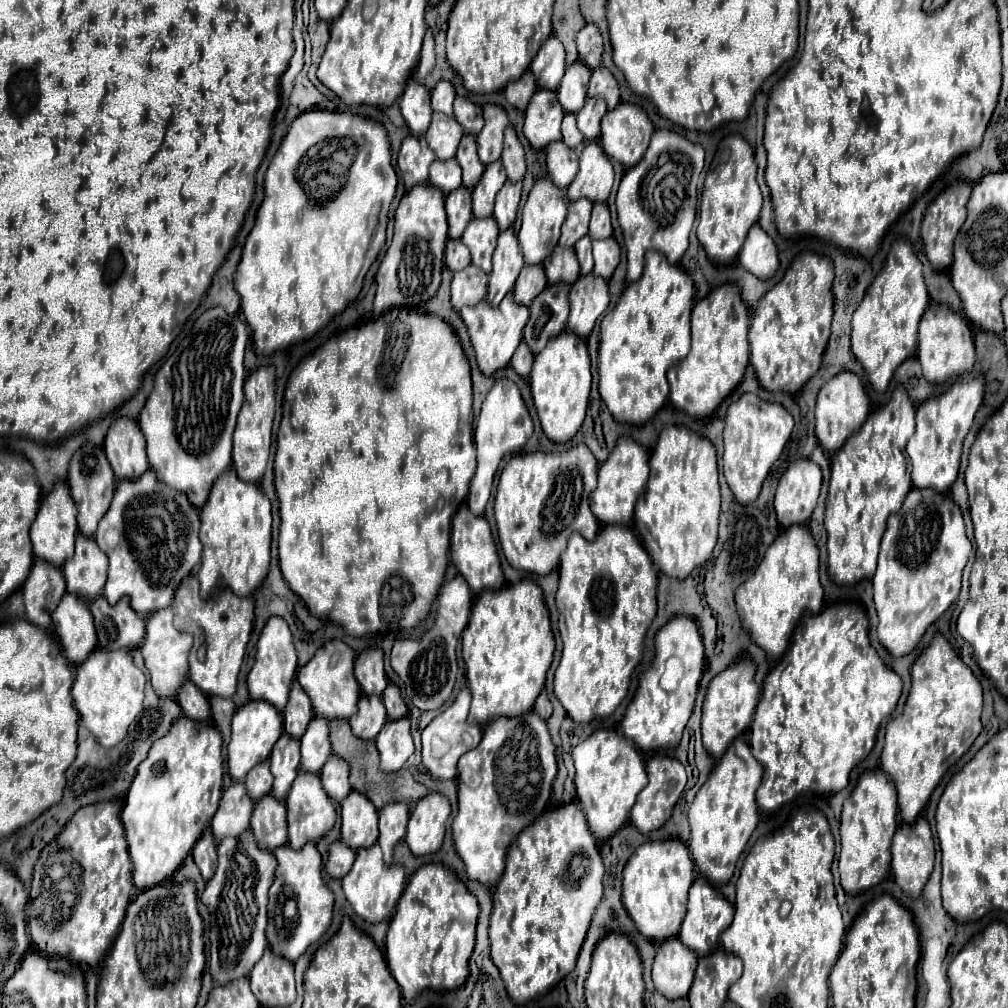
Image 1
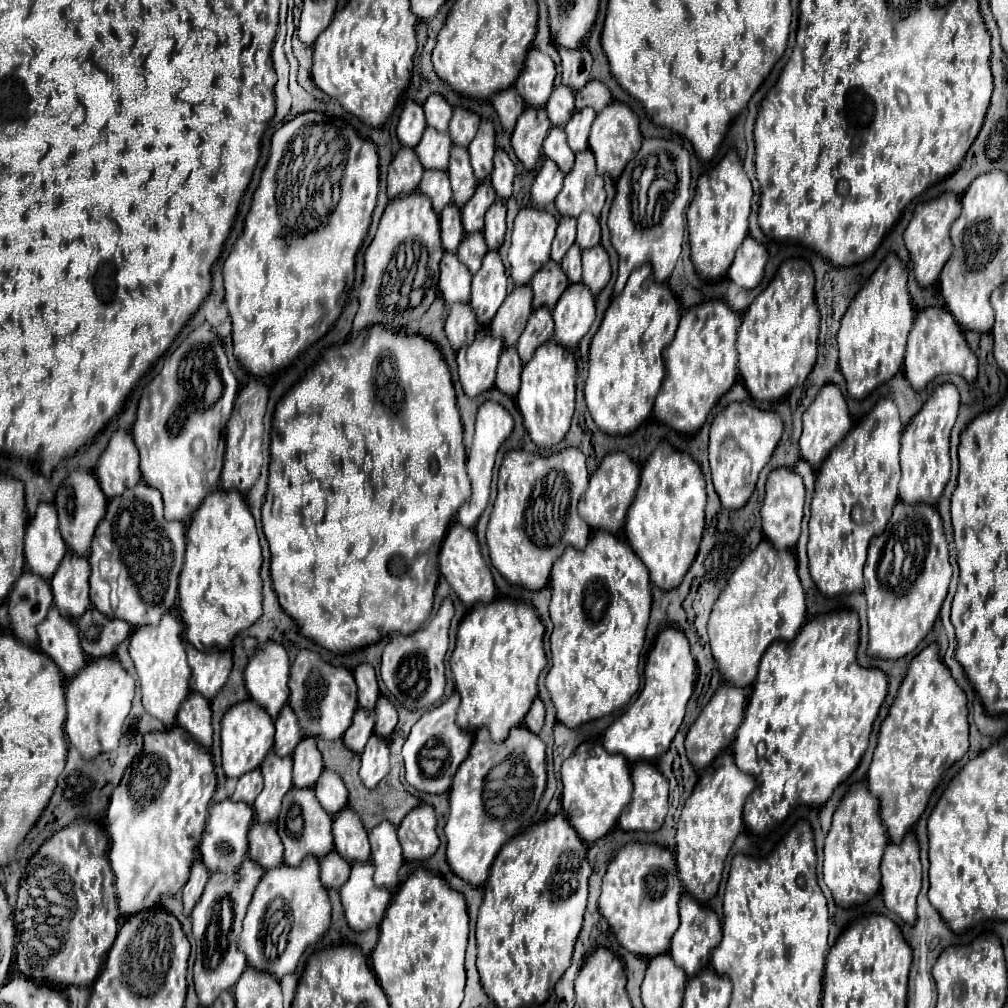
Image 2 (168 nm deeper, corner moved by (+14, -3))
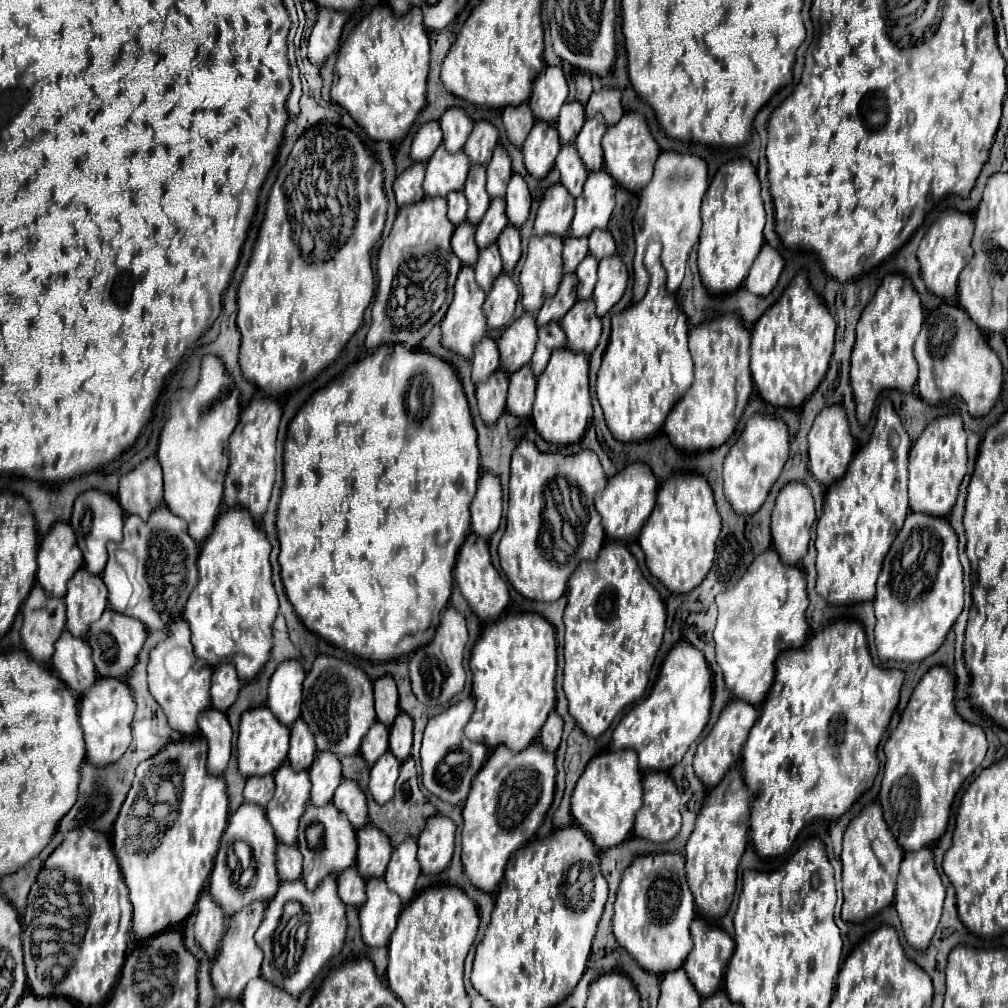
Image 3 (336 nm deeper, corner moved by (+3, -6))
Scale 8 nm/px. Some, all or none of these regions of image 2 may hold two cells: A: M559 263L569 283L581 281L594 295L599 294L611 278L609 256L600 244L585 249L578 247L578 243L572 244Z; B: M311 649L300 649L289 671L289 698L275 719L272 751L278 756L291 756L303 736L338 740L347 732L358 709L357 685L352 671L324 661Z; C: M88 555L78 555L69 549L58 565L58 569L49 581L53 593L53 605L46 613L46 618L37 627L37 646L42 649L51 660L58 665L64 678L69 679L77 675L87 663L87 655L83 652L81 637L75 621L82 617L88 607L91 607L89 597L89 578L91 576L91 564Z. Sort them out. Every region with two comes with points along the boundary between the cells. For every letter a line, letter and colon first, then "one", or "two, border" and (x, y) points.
A: two, border (581, 249), (580, 265), (581, 280)
B: two, border (288, 703), (296, 719), (304, 735)
C: two, border (53, 605), (61, 613), (68, 615), (74, 621)

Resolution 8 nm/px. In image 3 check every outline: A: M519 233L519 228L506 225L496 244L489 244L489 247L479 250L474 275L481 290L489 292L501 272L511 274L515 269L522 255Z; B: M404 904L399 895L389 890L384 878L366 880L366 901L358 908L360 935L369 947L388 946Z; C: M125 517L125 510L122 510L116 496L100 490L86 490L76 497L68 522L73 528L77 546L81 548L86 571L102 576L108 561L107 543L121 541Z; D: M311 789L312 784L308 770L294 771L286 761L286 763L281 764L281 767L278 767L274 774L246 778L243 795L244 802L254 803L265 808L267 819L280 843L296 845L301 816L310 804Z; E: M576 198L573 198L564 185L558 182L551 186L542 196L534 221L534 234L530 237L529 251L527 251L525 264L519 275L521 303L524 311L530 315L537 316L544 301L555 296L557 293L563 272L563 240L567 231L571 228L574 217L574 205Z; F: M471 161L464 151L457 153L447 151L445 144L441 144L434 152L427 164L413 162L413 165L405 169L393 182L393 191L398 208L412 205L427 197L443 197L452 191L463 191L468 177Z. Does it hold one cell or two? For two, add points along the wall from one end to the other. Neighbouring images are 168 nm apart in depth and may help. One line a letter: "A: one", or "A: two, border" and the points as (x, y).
A: two, border (496, 244), (501, 258), (502, 271)
B: one
C: one
D: two, border (274, 774), (275, 787), (273, 795), (265, 808)
E: two, border (534, 234), (552, 233), (563, 239)
F: two, border (426, 164), (422, 181), (425, 195)

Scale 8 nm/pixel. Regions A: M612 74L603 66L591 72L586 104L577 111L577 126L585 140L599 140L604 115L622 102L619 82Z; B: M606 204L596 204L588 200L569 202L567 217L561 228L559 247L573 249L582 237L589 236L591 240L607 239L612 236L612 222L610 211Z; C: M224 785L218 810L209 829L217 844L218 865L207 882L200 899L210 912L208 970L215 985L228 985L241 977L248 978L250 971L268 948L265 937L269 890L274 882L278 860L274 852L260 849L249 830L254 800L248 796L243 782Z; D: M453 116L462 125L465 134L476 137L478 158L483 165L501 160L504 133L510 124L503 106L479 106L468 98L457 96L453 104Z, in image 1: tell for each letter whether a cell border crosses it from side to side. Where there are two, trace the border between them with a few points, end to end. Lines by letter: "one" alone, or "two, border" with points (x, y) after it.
A: two, border (587, 98), (594, 96), (602, 98), (608, 109)
B: two, border (593, 203), (588, 221), (588, 235)
C: two, border (248, 830), (239, 836), (226, 836), (217, 844)
D: two, border (483, 106), (483, 127), (475, 136)

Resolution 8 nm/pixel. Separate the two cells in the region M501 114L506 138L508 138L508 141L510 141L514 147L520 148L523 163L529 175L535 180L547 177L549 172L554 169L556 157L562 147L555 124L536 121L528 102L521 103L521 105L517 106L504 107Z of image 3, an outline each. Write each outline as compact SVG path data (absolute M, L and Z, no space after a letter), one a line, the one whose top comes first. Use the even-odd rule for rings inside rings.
M528 102L517 106L504 107L501 114L506 138L514 147L522 148L527 135L536 123Z
M536 121L520 148L529 175L535 180L547 177L561 147L555 124Z

